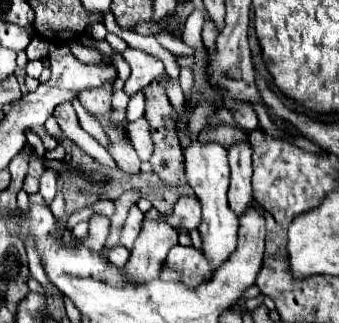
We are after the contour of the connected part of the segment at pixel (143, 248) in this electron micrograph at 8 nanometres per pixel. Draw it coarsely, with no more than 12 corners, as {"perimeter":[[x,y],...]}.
{"perimeter":[[143,222],[123,266],[135,282],[157,278],[177,232],[167,222]]}

